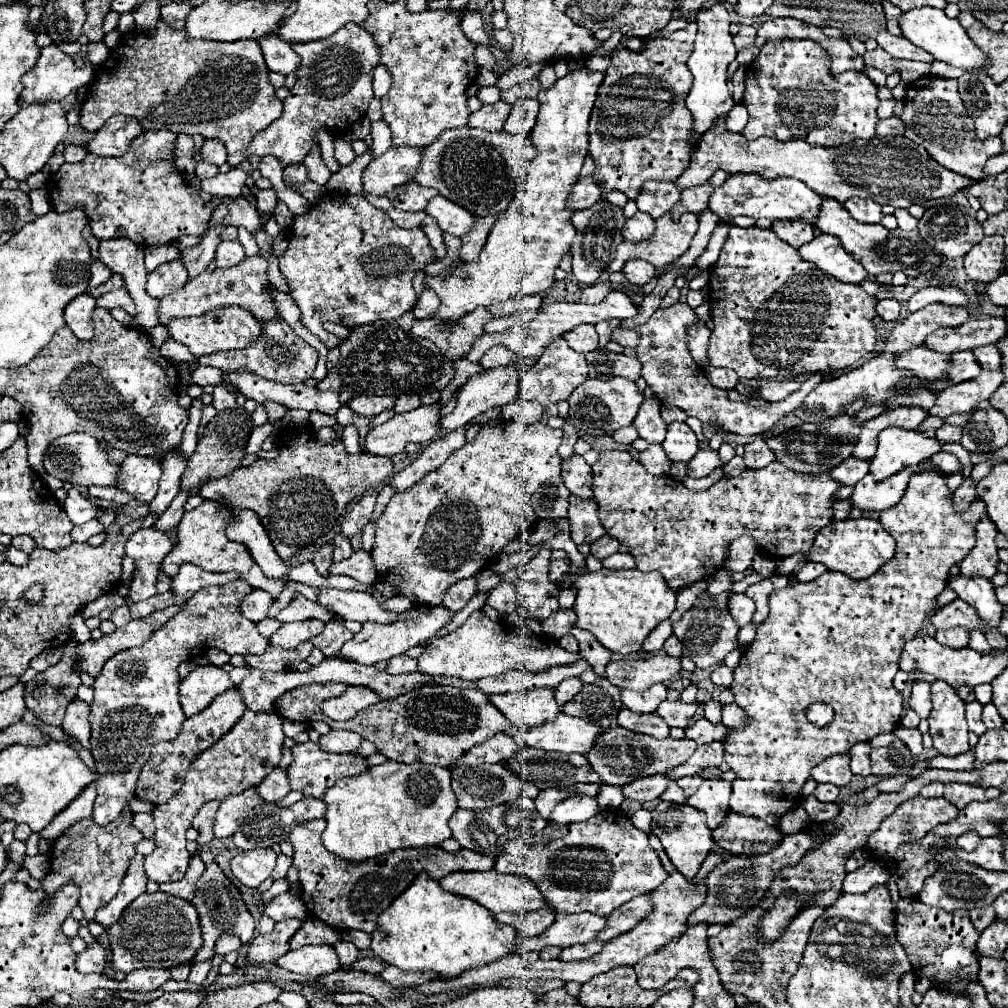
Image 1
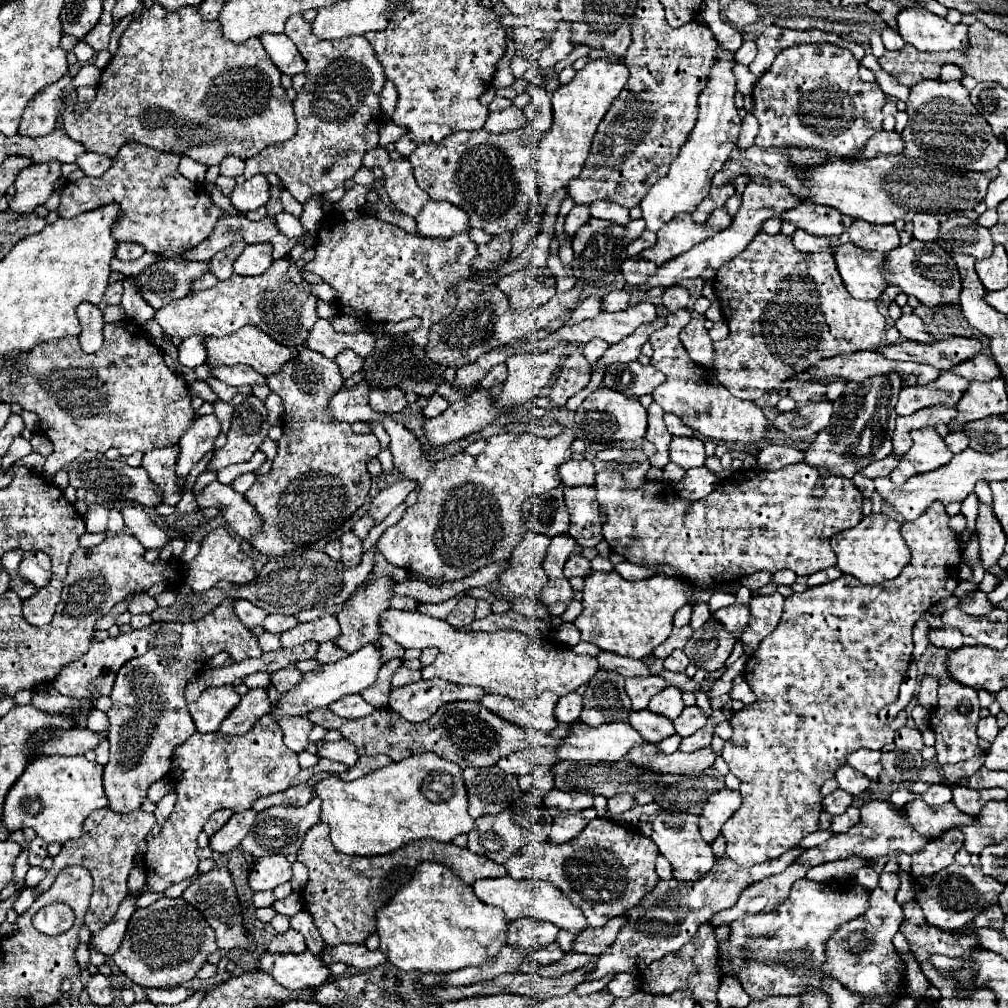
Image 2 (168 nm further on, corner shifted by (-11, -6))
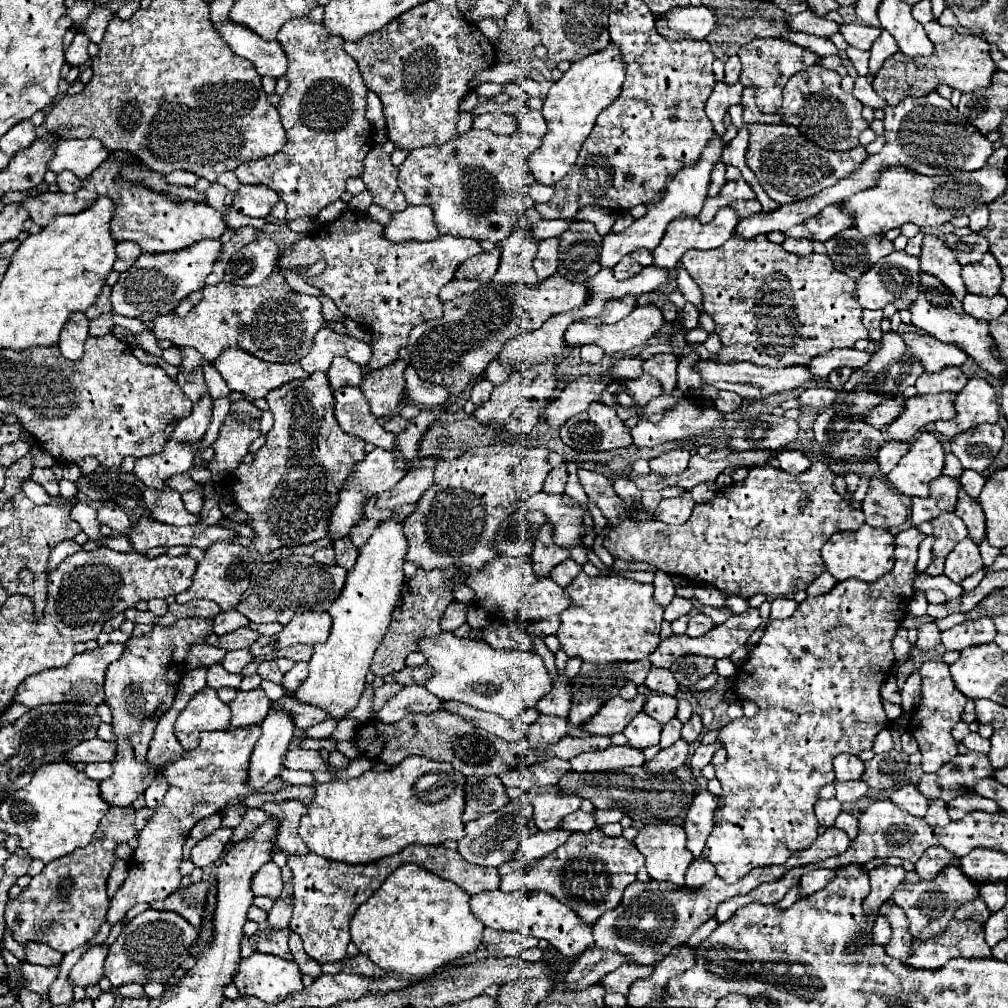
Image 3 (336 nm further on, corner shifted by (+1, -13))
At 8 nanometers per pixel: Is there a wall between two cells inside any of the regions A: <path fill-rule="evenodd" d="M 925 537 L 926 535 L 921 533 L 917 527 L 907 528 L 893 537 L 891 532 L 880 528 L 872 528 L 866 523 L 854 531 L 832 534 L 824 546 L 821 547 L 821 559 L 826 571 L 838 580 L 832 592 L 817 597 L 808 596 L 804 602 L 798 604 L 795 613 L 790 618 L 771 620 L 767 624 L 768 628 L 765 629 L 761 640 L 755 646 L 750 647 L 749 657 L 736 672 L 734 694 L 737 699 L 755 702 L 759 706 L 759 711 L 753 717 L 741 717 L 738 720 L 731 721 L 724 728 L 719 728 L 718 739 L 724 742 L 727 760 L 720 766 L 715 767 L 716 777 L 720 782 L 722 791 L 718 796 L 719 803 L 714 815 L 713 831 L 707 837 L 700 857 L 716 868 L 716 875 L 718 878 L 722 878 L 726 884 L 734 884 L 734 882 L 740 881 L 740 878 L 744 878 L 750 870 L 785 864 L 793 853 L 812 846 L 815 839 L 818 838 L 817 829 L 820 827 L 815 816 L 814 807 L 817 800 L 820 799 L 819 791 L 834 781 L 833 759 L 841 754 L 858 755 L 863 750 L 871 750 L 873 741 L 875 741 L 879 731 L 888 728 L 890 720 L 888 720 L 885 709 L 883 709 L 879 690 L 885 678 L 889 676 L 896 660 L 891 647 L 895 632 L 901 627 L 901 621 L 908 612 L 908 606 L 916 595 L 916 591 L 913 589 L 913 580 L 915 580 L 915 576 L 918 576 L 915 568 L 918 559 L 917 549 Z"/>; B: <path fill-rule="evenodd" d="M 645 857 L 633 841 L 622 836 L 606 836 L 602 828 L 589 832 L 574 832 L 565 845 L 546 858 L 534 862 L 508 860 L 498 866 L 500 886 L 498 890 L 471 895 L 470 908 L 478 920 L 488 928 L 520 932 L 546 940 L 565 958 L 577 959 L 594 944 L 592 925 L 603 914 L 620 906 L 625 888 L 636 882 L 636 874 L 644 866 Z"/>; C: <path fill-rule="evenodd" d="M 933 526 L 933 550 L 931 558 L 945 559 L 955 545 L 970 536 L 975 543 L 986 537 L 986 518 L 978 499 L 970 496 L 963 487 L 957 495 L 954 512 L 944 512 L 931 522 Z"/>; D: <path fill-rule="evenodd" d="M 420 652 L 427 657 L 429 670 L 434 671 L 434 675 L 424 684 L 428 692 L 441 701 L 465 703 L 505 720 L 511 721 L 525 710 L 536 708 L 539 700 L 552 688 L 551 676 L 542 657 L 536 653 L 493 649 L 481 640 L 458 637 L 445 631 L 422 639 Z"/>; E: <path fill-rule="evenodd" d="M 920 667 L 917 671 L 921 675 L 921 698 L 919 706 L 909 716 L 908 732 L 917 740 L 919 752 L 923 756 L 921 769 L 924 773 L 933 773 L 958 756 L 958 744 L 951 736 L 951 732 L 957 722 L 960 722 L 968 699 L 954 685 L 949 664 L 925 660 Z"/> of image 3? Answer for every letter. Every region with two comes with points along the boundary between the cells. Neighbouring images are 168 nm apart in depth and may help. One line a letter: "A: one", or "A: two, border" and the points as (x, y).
A: two, border (894, 537), (894, 563), (888, 572), (875, 581), (864, 581), (854, 577), (837, 581)
B: two, border (499, 889), (503, 891), (544, 891), (565, 903), (583, 921), (592, 924)
C: two, border (953, 513), (963, 522), (968, 535)
D: one
E: one

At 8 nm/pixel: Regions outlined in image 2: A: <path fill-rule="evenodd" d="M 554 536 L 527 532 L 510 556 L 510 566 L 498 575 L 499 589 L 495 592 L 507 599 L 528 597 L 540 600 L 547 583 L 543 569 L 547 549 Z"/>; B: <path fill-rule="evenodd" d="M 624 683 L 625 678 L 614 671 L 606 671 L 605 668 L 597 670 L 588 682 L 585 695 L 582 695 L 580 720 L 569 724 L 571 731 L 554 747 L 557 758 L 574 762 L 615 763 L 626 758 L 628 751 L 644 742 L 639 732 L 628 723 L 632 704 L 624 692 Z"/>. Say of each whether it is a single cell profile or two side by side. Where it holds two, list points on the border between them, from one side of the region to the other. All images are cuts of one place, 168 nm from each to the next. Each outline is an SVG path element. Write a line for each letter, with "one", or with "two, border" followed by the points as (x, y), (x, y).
A: one
B: two, border (580, 720), (590, 726), (598, 726), (604, 722), (616, 720), (627, 722)

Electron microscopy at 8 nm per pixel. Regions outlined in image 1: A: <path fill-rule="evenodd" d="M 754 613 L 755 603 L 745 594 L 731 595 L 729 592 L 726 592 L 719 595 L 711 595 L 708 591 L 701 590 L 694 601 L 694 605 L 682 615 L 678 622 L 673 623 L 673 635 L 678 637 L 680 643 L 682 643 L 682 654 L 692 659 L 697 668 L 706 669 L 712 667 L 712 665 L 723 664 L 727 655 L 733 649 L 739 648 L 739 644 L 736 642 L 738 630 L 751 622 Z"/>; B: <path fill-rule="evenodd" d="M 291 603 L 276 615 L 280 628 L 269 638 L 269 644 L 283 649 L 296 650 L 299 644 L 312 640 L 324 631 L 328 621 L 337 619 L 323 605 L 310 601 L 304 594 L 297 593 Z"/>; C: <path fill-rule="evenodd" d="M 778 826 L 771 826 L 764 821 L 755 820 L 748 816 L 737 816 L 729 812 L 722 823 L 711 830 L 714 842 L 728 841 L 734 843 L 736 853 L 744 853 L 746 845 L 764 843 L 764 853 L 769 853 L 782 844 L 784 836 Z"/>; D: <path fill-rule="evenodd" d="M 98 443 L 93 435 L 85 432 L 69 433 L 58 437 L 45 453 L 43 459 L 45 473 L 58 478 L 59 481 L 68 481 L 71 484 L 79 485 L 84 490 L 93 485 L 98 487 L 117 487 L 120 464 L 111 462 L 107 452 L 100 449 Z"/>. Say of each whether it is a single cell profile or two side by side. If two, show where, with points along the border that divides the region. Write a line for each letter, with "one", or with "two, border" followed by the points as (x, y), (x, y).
A: two, border (730, 594), (726, 602), (727, 611), (739, 627)
B: two, border (325, 623), (321, 620), (309, 618), (283, 622), (281, 624)
C: one
D: one

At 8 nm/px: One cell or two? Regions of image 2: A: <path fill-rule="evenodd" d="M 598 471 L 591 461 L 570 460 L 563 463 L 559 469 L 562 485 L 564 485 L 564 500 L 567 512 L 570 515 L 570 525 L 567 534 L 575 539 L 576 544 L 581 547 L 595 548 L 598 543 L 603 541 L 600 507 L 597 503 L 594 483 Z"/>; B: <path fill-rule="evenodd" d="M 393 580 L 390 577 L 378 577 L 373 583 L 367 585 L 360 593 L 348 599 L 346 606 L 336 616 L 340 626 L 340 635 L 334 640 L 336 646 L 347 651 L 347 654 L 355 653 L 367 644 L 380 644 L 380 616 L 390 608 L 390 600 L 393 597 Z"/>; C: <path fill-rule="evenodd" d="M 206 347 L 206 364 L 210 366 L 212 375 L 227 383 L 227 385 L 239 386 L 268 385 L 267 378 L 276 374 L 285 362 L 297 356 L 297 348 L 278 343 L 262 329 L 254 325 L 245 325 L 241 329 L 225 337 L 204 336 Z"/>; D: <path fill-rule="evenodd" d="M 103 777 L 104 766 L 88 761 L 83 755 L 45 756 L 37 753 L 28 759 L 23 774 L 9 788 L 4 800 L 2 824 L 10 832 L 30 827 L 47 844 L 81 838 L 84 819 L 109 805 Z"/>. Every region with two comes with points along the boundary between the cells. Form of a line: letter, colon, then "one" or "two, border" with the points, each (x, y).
A: two, border (593, 486), (579, 486), (565, 487)
B: one
C: two, border (210, 366), (220, 364), (248, 365), (266, 378)
D: one

